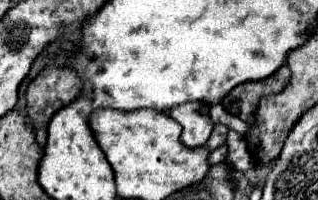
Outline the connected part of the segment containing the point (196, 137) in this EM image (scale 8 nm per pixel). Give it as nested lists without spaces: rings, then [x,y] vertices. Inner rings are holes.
[[[192,101],[170,109],[170,117],[182,125],[182,143],[190,149],[206,145],[212,133],[212,121],[208,117],[208,105]]]

